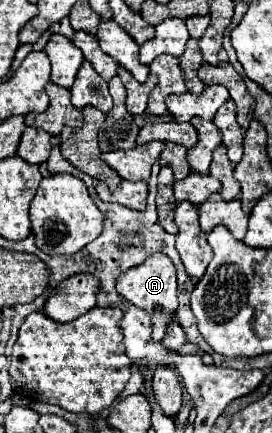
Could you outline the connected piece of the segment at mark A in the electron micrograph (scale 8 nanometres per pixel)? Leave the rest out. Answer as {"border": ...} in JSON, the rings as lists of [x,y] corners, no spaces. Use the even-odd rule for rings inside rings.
{"border":[[[154,254],[154,256],[146,258],[144,264],[122,272],[118,276],[116,290],[124,300],[128,300],[130,304],[134,304],[150,314],[150,318],[152,318],[152,336],[150,338],[160,340],[166,334],[168,322],[174,318],[174,310],[178,308],[176,270],[174,270],[174,264],[170,262],[170,258],[166,258],[164,254]]]}

